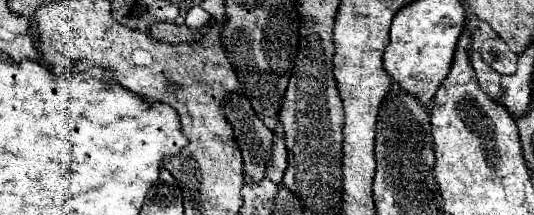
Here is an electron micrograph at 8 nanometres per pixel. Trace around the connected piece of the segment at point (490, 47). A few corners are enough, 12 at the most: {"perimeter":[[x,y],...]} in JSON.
{"perimeter":[[500,38],[484,40],[482,60],[498,74],[514,74],[518,56]]}

